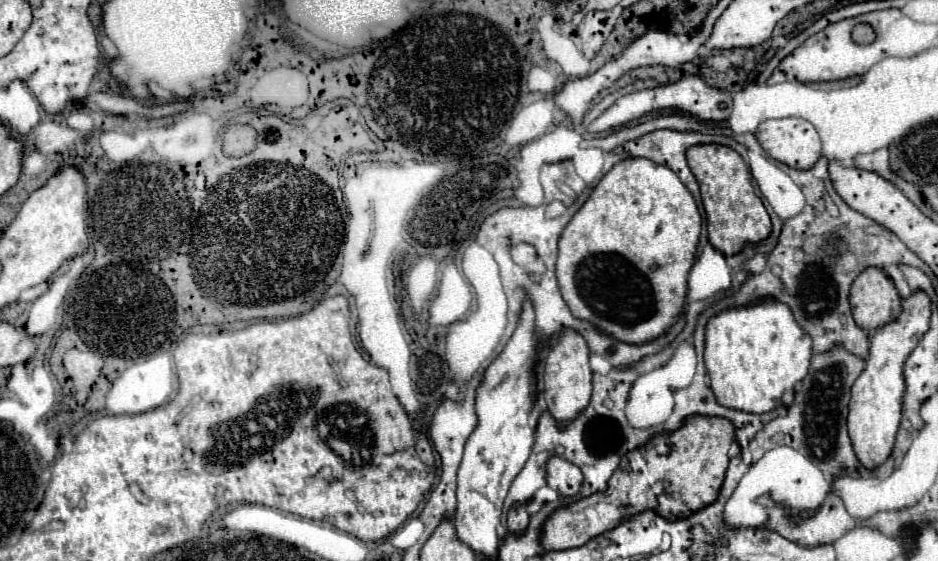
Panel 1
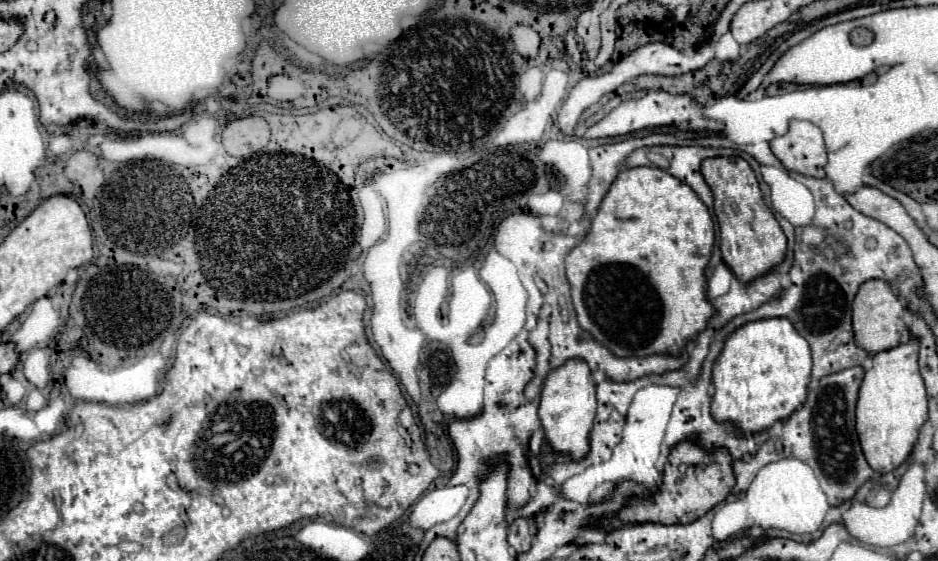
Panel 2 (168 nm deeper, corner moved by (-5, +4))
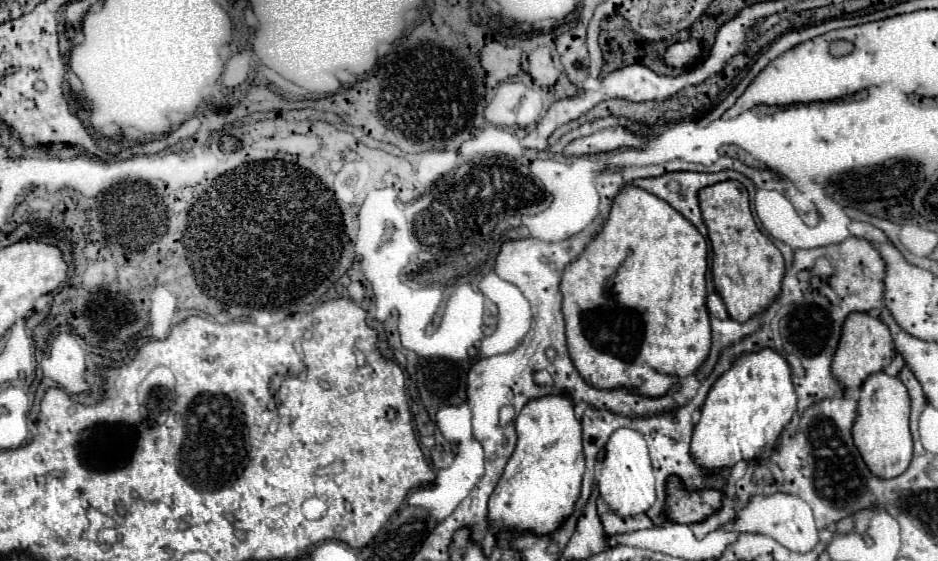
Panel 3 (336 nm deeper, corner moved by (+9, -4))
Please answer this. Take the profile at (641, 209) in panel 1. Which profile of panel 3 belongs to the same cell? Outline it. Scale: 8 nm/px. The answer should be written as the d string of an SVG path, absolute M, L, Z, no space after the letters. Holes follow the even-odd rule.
M627 184L613 198L611 212L581 256L561 276L565 336L579 374L595 388L629 386L639 394L661 396L679 378L693 374L707 358L711 324L705 306L707 244L699 230L669 202Z

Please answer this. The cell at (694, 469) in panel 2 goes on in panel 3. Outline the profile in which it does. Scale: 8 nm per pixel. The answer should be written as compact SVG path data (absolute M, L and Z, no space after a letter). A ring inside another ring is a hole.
M667 478L667 500L665 500L665 516L677 524L693 524L705 520L713 512L721 508L723 494L713 488L703 490L687 490L681 478Z

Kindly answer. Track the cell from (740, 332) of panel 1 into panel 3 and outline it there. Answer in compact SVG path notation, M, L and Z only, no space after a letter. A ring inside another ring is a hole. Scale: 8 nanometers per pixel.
M773 348L739 354L737 362L733 362L733 366L715 380L701 406L701 418L693 432L691 454L697 464L709 470L733 466L739 460L757 460L761 450L765 450L769 444L773 444L779 438L779 434L785 430L795 410L797 410L797 394L791 382L791 368L785 362L785 358L777 354Z

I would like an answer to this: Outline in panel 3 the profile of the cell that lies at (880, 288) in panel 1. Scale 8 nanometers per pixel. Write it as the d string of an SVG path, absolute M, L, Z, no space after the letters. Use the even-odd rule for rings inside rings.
M851 312L843 322L839 346L833 358L833 374L835 378L845 384L845 388L859 388L869 374L885 370L893 356L893 338L889 328L883 324L881 318L871 316L869 312Z

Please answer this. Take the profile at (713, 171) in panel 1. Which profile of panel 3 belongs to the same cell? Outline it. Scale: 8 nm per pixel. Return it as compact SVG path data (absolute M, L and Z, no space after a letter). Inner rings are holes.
M737 180L717 182L699 190L699 204L711 240L711 274L719 296L733 320L745 322L753 314L765 310L781 290L785 262L775 244L757 228L751 210L749 194Z

